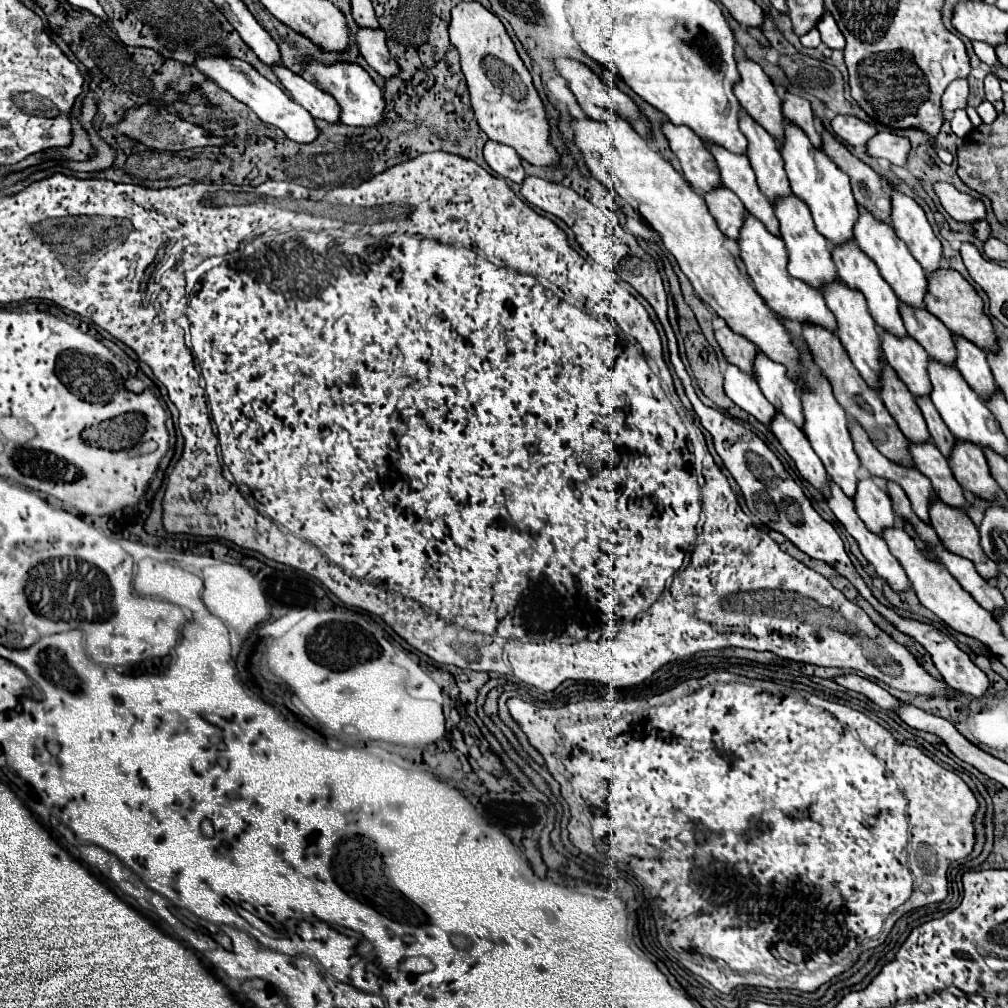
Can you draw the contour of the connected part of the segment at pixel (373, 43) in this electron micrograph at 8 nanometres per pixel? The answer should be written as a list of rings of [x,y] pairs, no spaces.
[[[360,26],[354,34],[356,40],[356,48],[362,54],[362,58],[368,62],[370,68],[374,68],[380,76],[388,78],[394,76],[398,72],[396,62],[388,56],[388,48],[386,48],[386,36],[384,30],[378,28],[364,28]]]

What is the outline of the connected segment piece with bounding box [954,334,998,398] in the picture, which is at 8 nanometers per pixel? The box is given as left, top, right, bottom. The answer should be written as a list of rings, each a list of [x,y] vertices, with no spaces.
[[[954,334],[954,346],[956,346],[956,368],[960,370],[964,380],[978,392],[980,398],[988,398],[990,394],[994,394],[998,386],[988,368],[984,350],[968,342],[966,338],[960,338],[958,334]]]

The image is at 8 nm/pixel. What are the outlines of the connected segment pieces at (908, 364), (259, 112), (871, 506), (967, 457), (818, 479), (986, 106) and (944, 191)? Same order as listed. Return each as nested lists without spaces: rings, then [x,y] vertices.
[[[880,330],[880,342],[888,364],[896,370],[898,378],[908,386],[908,390],[914,396],[930,394],[926,350],[908,334],[904,338],[896,338],[892,334],[886,334],[886,330]]]
[[[196,58],[196,68],[204,72],[210,80],[214,80],[220,88],[230,92],[236,100],[250,106],[256,112],[256,116],[262,118],[262,122],[268,122],[284,130],[284,134],[290,140],[302,144],[316,140],[318,130],[314,126],[314,118],[310,116],[310,112],[304,110],[300,104],[296,104],[290,96],[286,96],[284,90],[280,90],[280,86],[266,80],[254,66],[248,66],[248,62],[240,58],[200,58],[200,60]]]
[[[872,476],[858,480],[854,504],[856,504],[858,516],[876,534],[880,534],[886,526],[896,524],[896,514],[892,510],[890,498],[886,490]]]
[[[956,442],[948,458],[948,464],[958,484],[964,490],[970,490],[972,494],[984,500],[996,498],[1000,488],[996,480],[990,476],[990,470],[980,446],[968,446],[968,442]]]
[[[782,412],[774,414],[774,418],[770,422],[770,430],[780,440],[780,444],[788,452],[788,456],[794,460],[798,472],[820,492],[826,492],[828,474],[826,474],[824,464],[820,462],[818,454],[812,450],[808,438],[804,436],[804,432],[800,428],[796,428],[796,424],[792,424]]]
[[[984,100],[984,102],[978,106],[978,114],[980,114],[980,118],[982,118],[984,124],[992,124],[992,122],[996,120],[996,116],[998,116],[996,108],[994,108],[988,100]]]
[[[938,182],[934,184],[934,190],[944,206],[944,210],[960,222],[976,222],[986,218],[986,206],[982,200],[976,200],[970,194],[964,194],[960,190],[956,190],[952,184],[946,182]]]

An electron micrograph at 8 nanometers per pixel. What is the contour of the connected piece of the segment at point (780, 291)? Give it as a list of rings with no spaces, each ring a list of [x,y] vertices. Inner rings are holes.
[[[748,212],[748,218],[744,218],[744,226],[740,228],[738,248],[740,248],[740,258],[748,270],[748,276],[754,282],[756,292],[766,300],[766,304],[778,316],[798,320],[798,322],[810,320],[814,324],[826,326],[828,330],[836,328],[836,320],[830,314],[830,310],[826,308],[820,290],[812,290],[810,286],[804,286],[804,282],[800,282],[798,278],[792,278],[788,274],[788,270],[786,270],[788,256],[784,250],[784,240],[780,236],[768,232],[766,226],[758,218],[754,218],[750,212]]]

